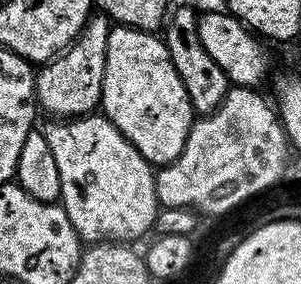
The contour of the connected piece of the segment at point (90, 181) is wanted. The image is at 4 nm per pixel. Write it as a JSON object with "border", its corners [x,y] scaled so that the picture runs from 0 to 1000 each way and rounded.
{"border":[[[292,405],[286,412],[269,412],[259,419],[169,419],[169,423],[159,423],[159,430],[163,433],[156,444],[140,444],[136,461],[150,475],[150,489],[163,504],[163,521],[169,528],[176,528],[176,560],[189,560],[189,602],[203,616],[203,718],[206,718],[209,739],[229,757],[229,785],[243,785],[243,813],[262,835],[266,852],[326,856],[332,849],[389,849],[399,856],[435,856],[435,852],[445,852],[445,845],[442,845],[445,835],[468,831],[472,820],[482,817],[488,803],[498,810],[505,803],[505,796],[512,796],[515,761],[518,761],[522,746],[528,746],[528,739],[535,736],[535,725],[528,718],[528,704],[522,701],[522,687],[515,683],[515,609],[508,606],[508,585],[505,585],[502,570],[485,567],[482,556],[472,553],[472,546],[465,546],[452,532],[452,525],[445,518],[439,518],[435,507],[425,496],[419,496],[419,489],[409,479],[402,479],[402,472],[395,472],[389,465],[389,458],[382,458],[379,440],[372,440],[369,430],[355,423],[352,408]]]}

